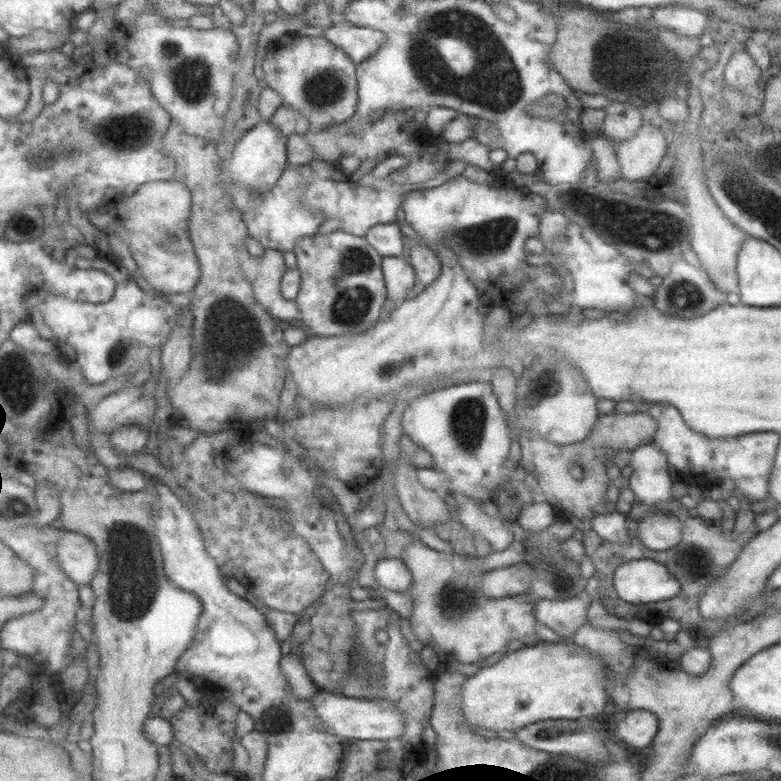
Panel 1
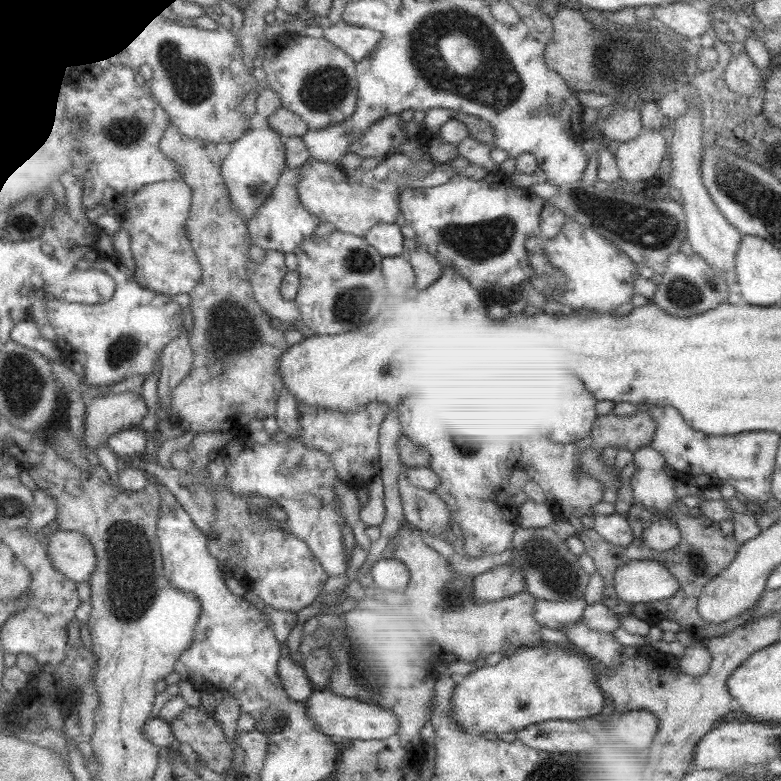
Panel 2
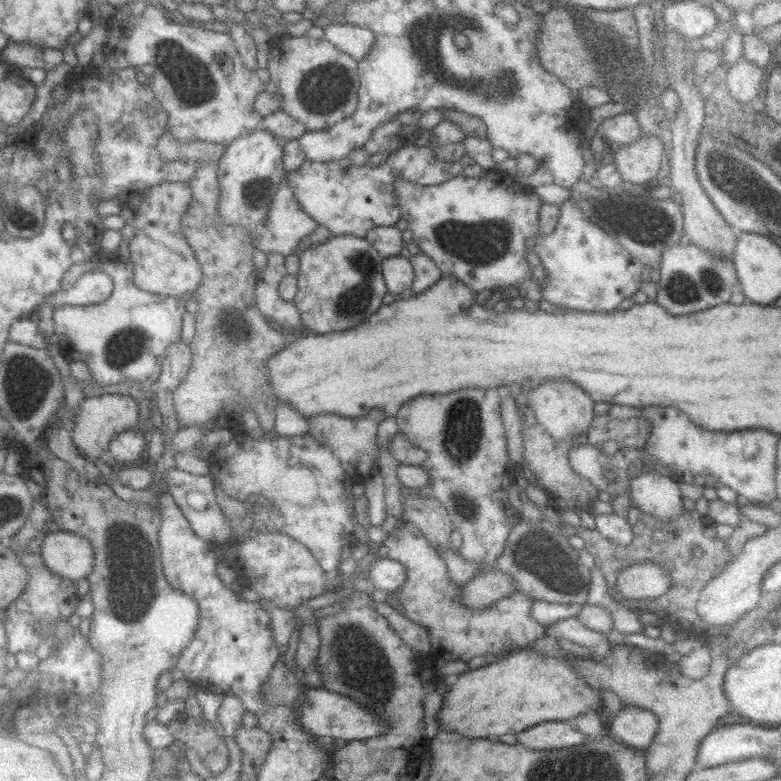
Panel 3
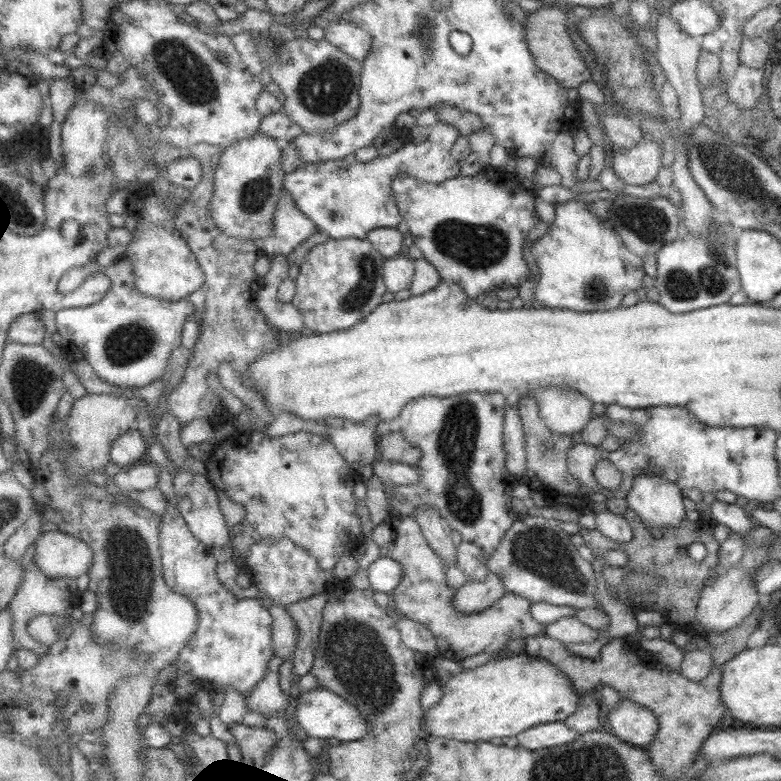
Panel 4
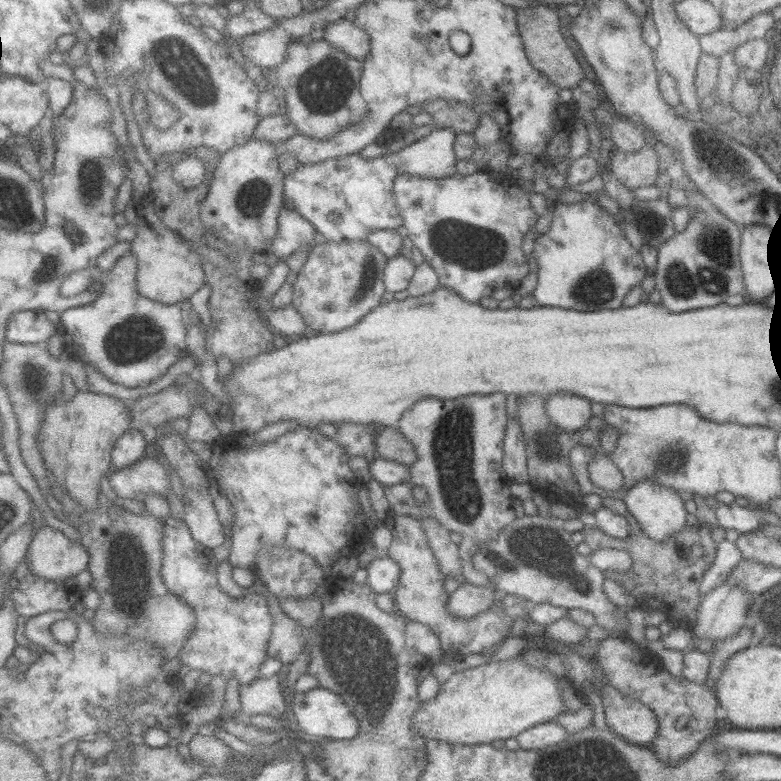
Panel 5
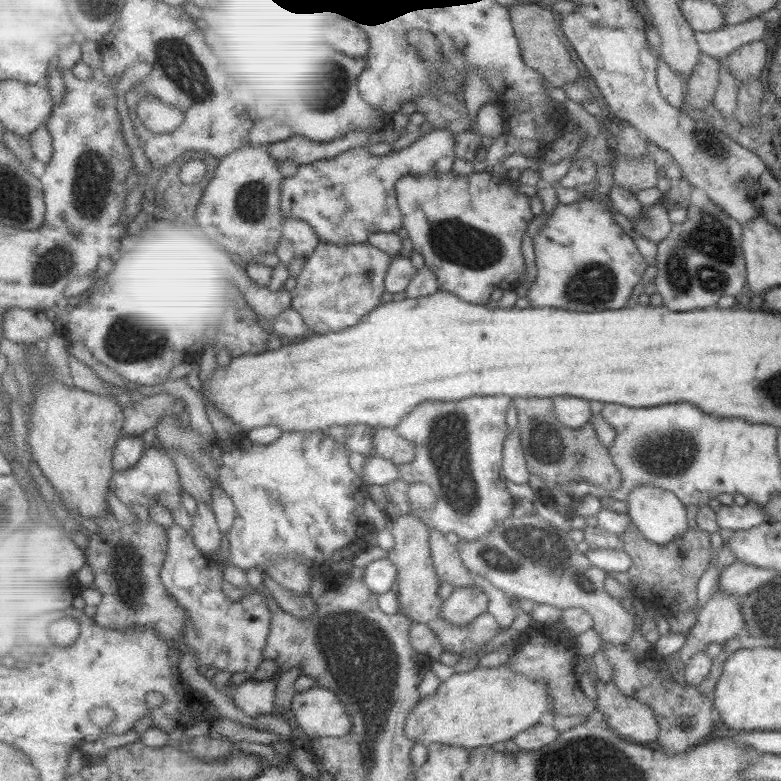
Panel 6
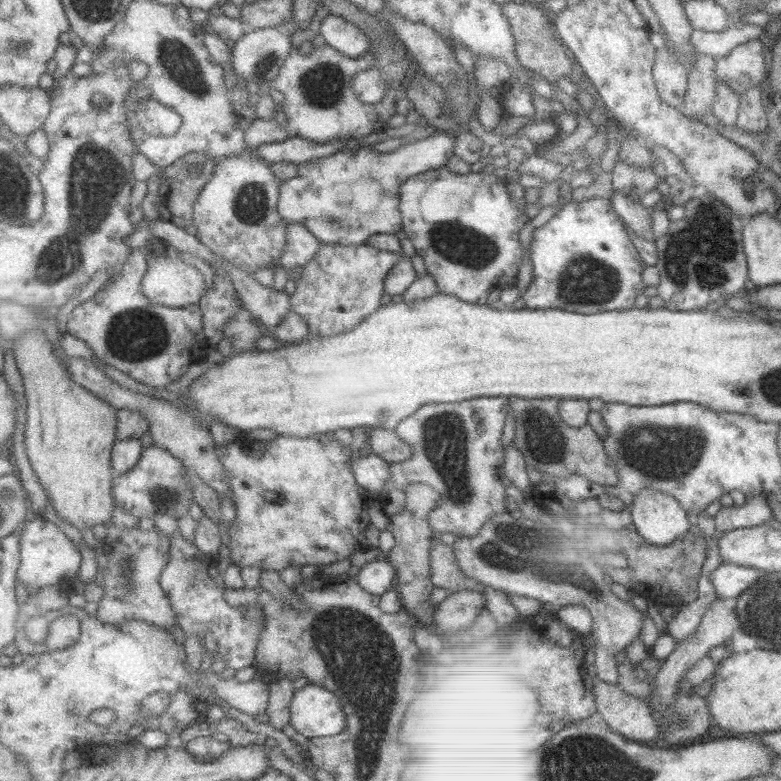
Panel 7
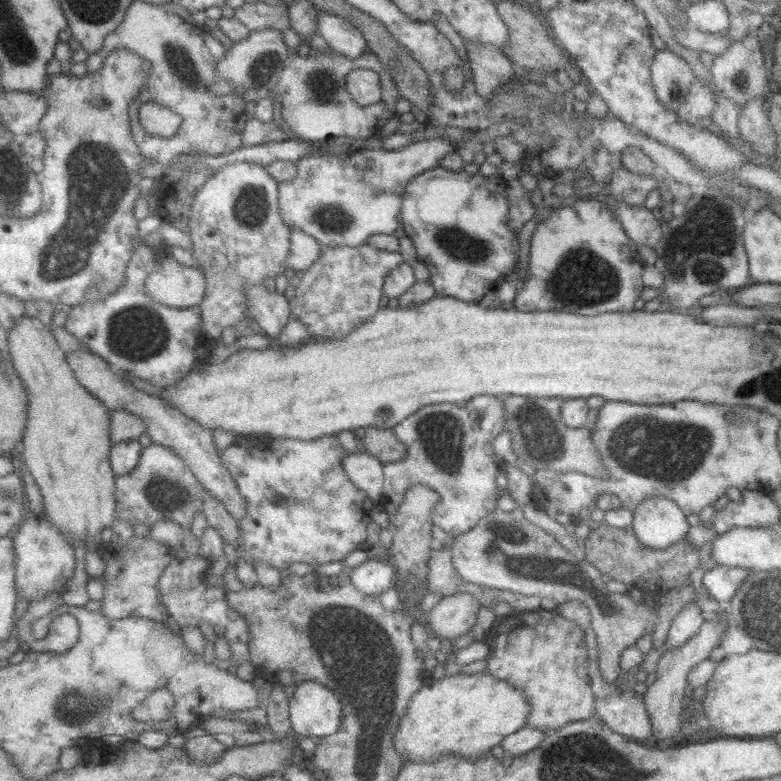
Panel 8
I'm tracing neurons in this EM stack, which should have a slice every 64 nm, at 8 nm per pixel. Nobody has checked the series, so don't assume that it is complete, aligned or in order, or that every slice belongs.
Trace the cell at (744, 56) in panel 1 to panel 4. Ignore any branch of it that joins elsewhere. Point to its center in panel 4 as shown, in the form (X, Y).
(746, 88)

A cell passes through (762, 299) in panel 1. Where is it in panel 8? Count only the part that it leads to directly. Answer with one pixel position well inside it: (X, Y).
(775, 254)

